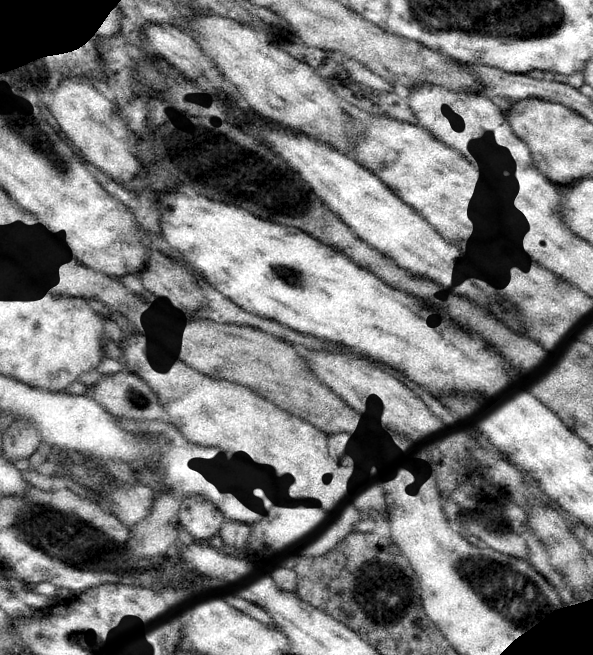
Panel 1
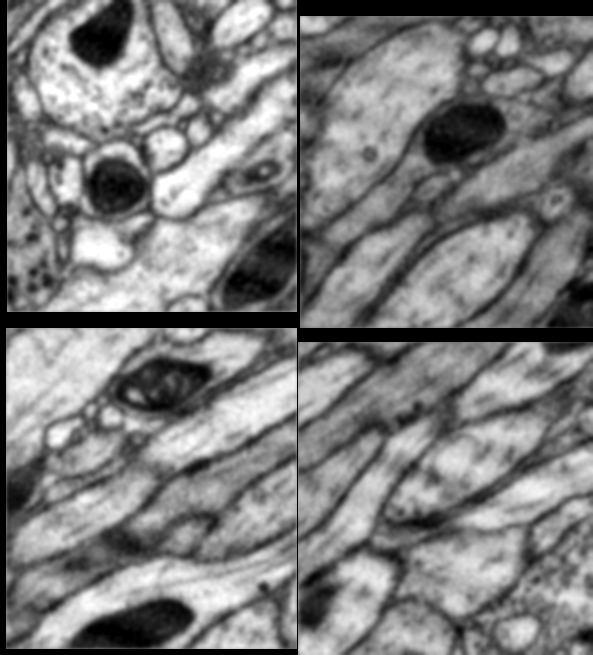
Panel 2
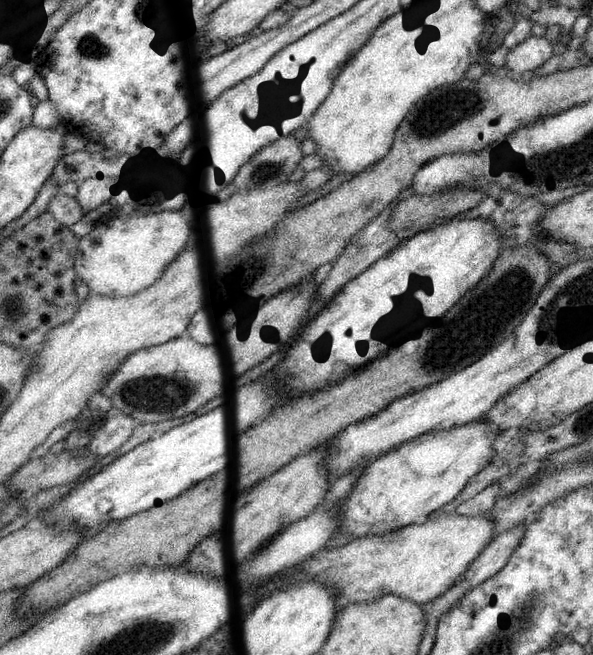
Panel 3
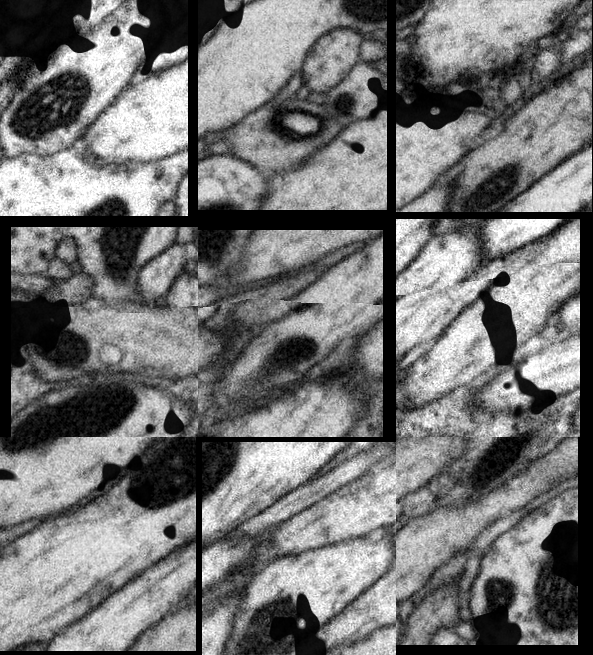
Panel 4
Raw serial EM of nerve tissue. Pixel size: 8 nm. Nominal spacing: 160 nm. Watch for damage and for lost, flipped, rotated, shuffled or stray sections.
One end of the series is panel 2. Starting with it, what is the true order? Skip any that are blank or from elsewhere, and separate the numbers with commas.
2, 3, 1, 4

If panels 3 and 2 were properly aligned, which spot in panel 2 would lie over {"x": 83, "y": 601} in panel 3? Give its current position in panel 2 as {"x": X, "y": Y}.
{"x": 77, "y": 596}

